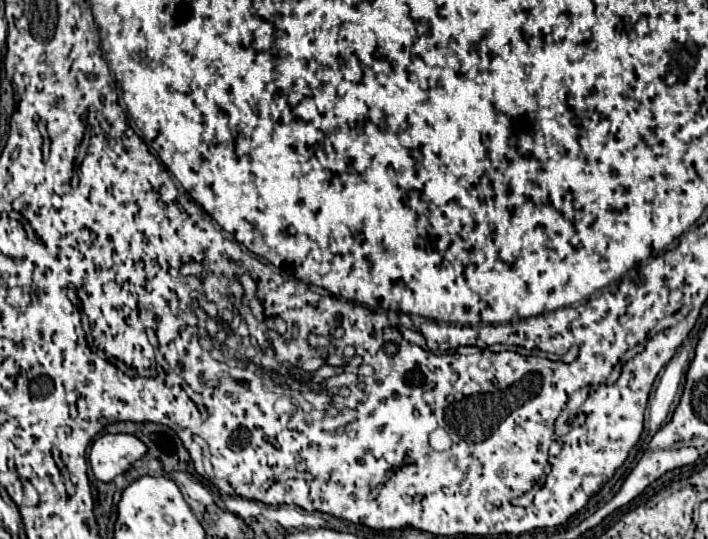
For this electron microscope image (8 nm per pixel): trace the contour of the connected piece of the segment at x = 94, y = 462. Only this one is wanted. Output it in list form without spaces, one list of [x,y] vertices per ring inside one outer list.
[[[102,434],[90,448],[90,466],[98,480],[110,482],[146,454],[146,446],[132,434]]]

